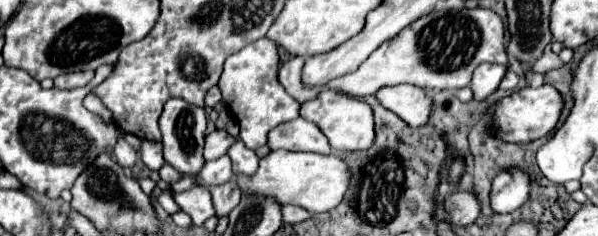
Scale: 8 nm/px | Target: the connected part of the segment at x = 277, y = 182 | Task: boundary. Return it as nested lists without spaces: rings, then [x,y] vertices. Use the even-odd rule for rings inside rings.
[[[271,151],[259,161],[259,169],[253,177],[235,175],[235,181],[241,193],[273,197],[279,205],[299,205],[309,213],[323,213],[337,207],[343,199],[349,187],[349,171],[347,165],[335,155]]]

